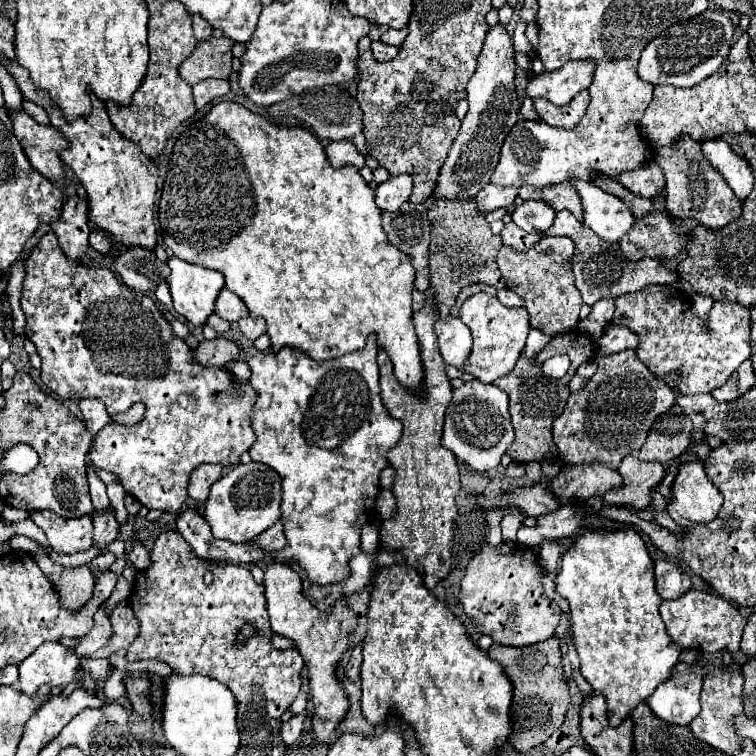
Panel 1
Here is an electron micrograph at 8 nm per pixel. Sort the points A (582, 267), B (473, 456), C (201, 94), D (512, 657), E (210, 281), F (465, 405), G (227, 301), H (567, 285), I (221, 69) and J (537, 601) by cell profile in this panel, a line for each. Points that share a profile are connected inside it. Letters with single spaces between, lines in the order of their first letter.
A
B F
C
D
E
G
H
I
J

